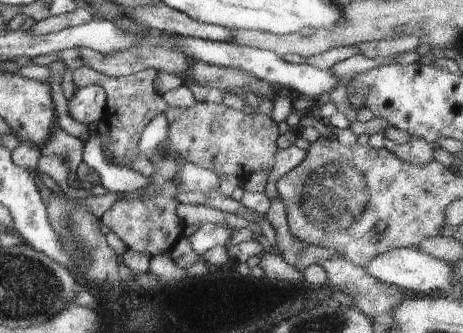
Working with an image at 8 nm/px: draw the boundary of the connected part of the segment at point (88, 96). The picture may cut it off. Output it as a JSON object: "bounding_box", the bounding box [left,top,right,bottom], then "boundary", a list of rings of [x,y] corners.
{"bounding_box":[66,84,106,125],"boundary":[[[94,84],[80,87],[67,100],[66,112],[80,125],[97,123],[106,116],[105,92]]]}

